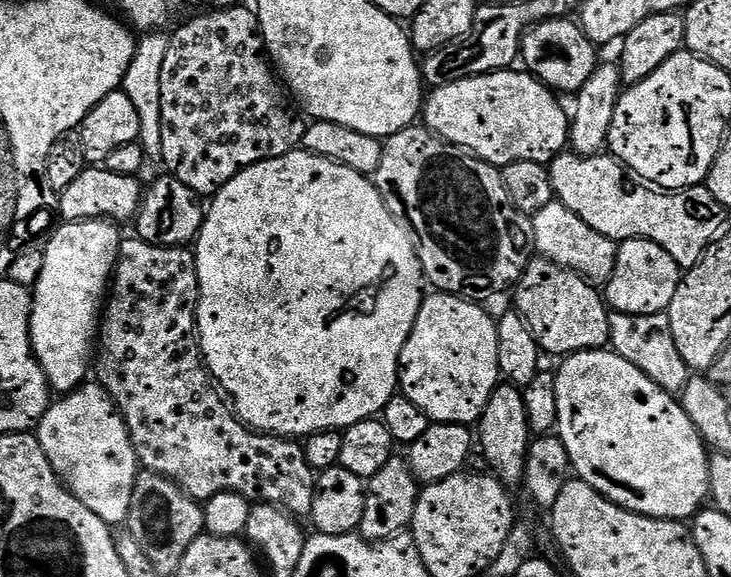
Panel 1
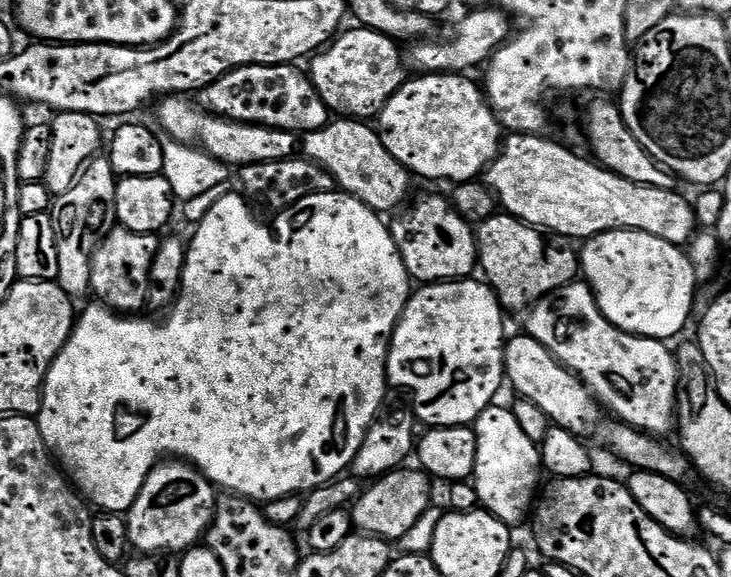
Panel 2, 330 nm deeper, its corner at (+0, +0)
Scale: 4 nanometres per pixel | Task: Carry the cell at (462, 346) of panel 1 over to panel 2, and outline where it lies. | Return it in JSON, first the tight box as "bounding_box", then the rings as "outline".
{"bounding_box":[388,278,506,428],"outline":[[[480,278],[446,280],[413,291],[388,346],[388,382],[393,389],[409,388],[412,391],[410,404],[417,420],[428,424],[429,428],[472,426],[479,415],[494,404],[500,387],[506,384],[504,316],[506,312],[500,307],[496,291]]]}

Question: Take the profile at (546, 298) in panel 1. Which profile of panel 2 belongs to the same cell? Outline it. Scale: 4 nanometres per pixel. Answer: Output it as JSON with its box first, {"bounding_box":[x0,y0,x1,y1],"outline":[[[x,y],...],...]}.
{"bounding_box":[475,214,581,313],"outline":[[[497,214],[482,222],[475,234],[479,271],[484,271],[483,279],[496,291],[500,307],[509,313],[523,313],[543,296],[573,283],[581,275],[579,255],[567,236],[549,234],[507,214]]]}

